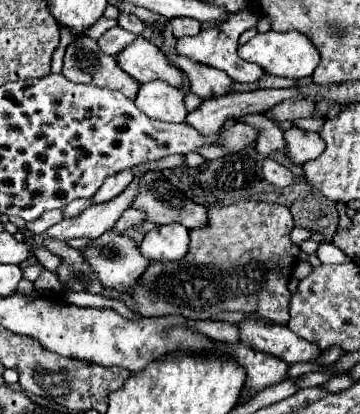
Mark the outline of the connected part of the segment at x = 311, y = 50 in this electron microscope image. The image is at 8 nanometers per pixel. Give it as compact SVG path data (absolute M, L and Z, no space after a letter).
M292 30L292 32L266 32L266 34L256 34L252 40L248 40L246 44L238 46L238 54L242 56L242 60L246 62L254 62L260 64L268 74L272 76L284 76L284 78L306 78L312 76L314 68L320 62L320 54L316 50L316 46L300 32Z

